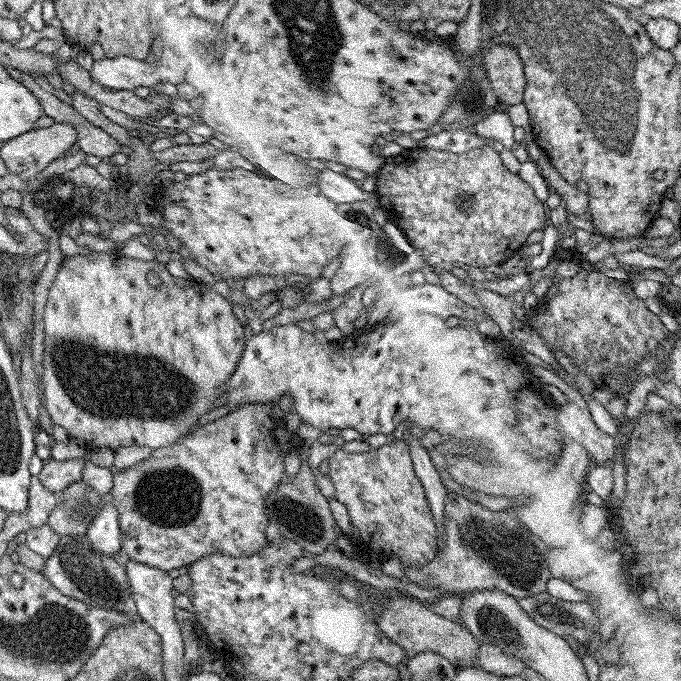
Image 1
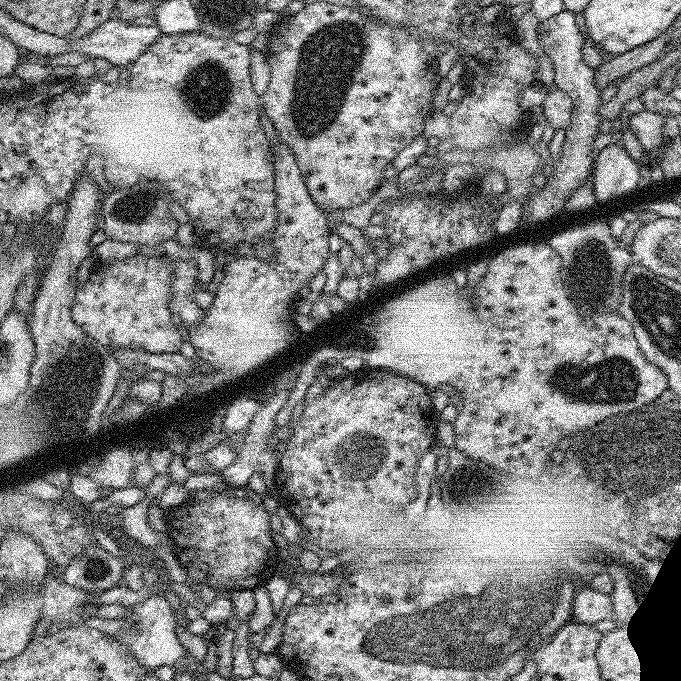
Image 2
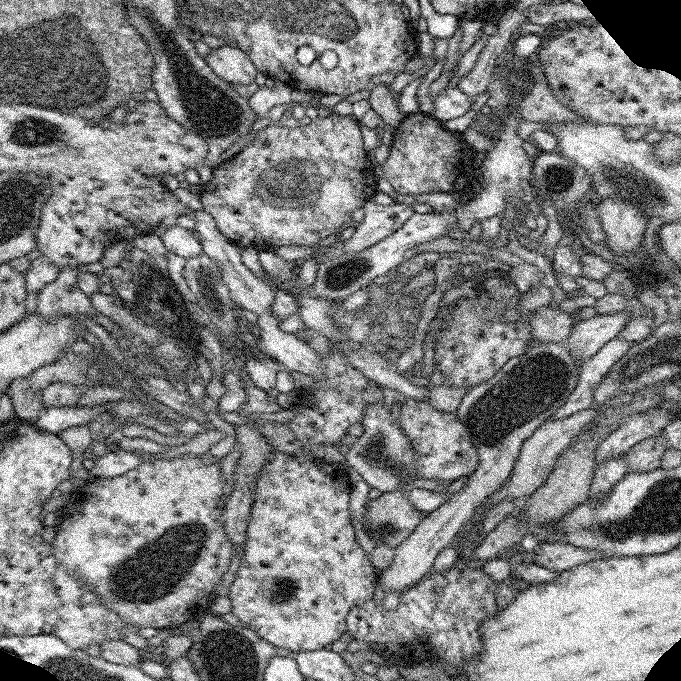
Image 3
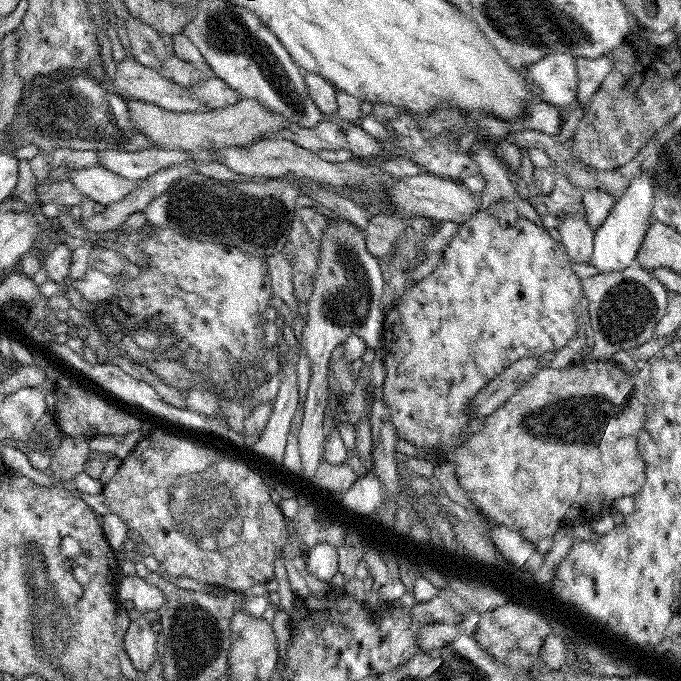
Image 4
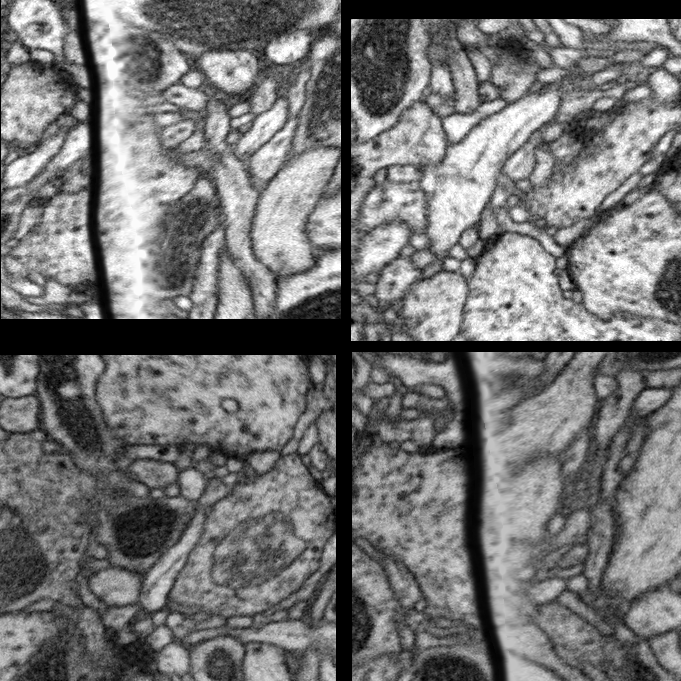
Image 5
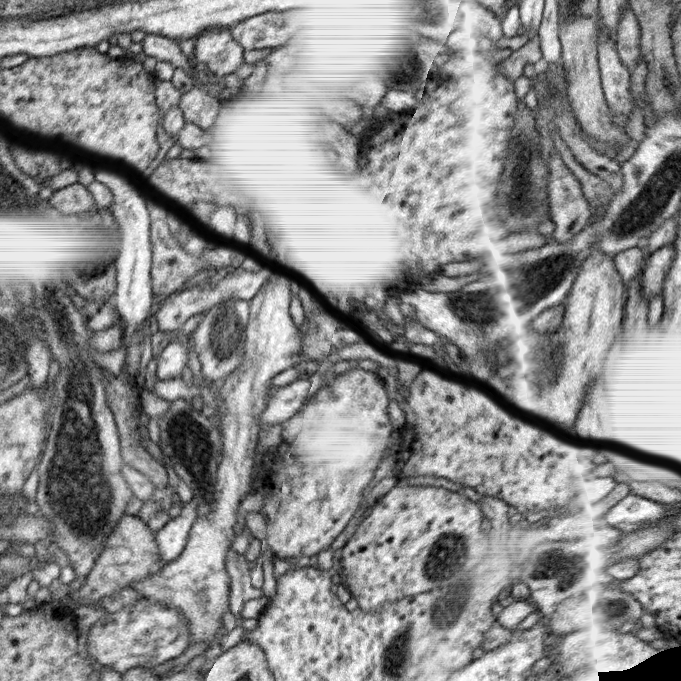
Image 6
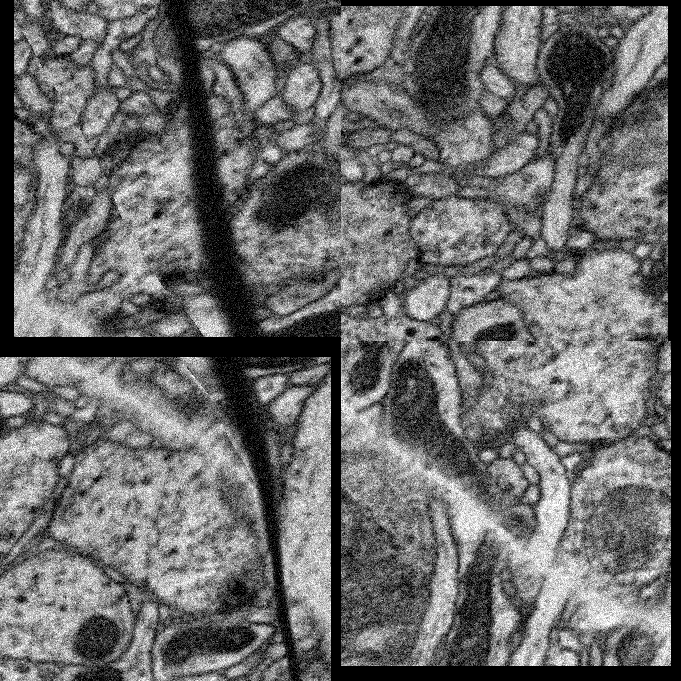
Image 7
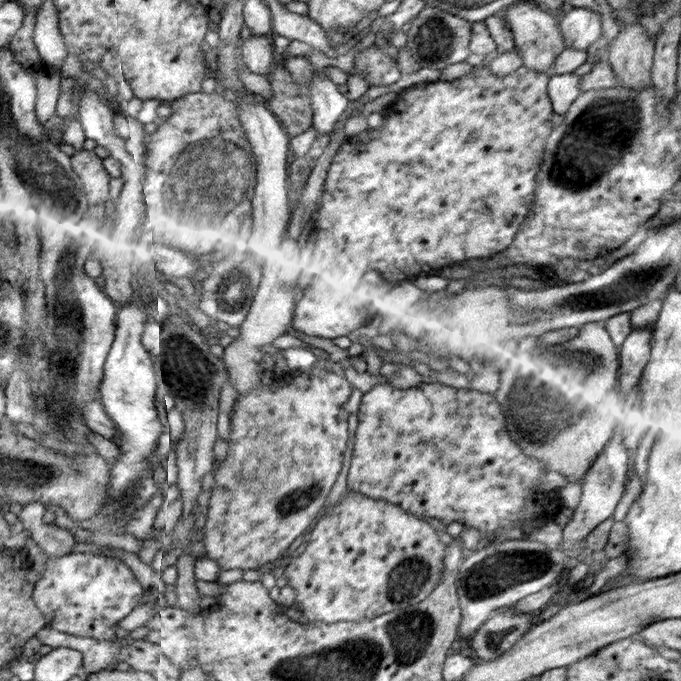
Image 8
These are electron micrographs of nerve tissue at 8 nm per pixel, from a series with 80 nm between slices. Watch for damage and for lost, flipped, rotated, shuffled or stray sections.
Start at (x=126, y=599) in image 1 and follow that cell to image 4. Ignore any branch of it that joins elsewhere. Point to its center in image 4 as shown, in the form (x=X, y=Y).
(x=662, y=246)

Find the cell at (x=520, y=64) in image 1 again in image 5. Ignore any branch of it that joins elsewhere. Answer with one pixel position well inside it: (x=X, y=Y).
(x=156, y=474)

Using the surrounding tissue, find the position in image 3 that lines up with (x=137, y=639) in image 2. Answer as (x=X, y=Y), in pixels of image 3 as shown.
(x=550, y=100)

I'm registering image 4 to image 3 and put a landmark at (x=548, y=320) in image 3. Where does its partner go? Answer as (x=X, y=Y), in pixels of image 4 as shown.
(x=132, y=240)

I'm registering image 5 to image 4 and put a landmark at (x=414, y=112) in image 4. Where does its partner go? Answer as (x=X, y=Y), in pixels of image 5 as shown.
(x=644, y=461)

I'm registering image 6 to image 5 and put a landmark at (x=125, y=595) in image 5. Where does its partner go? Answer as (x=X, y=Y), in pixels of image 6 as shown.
(x=109, y=317)

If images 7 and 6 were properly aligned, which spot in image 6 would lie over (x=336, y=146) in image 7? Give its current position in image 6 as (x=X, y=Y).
(x=569, y=43)

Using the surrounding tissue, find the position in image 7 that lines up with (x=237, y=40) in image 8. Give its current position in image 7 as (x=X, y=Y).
(x=30, y=60)

